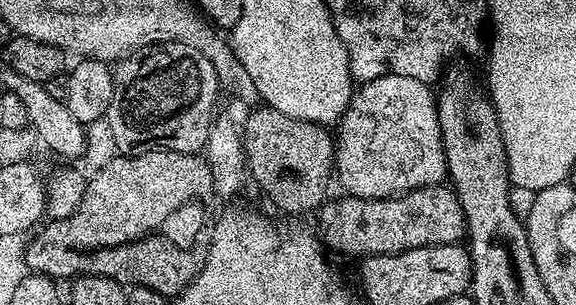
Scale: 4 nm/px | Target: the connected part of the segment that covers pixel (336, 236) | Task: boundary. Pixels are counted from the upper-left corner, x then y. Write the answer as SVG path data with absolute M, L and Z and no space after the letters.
M449 186L413 189L400 196L364 200L362 197L341 194L338 200L326 199L319 209L321 232L319 239L330 253L342 252L345 256L393 256L396 252L415 250L423 246L436 244L455 244L464 241L467 236L463 206L457 193Z

